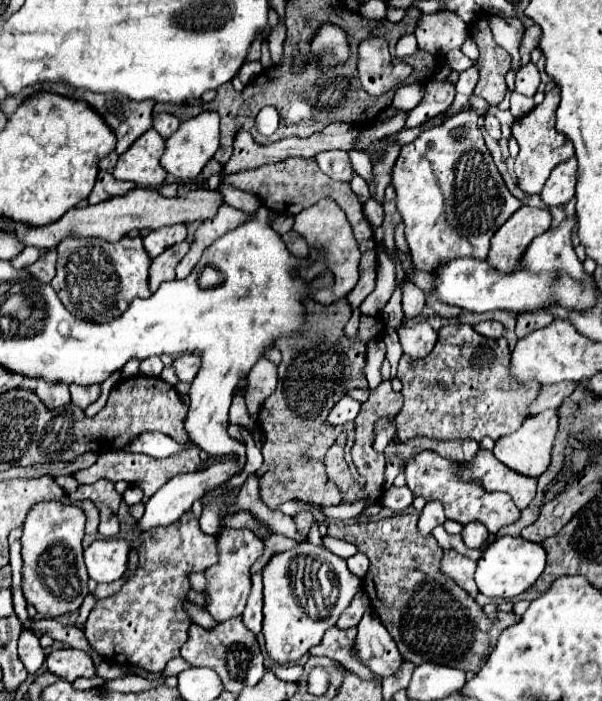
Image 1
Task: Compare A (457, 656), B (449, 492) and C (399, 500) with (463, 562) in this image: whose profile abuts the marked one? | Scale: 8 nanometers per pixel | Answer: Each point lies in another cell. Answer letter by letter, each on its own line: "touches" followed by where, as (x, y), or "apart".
A: touches (452, 578)
B: apart
C: apart

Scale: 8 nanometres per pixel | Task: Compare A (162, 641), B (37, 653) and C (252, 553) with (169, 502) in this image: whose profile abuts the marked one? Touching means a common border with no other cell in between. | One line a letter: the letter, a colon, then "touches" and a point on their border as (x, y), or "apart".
A: touches (166, 525)
B: apart
C: apart

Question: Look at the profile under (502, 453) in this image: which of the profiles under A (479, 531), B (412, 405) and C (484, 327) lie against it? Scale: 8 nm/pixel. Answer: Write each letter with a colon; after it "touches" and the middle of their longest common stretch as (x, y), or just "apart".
A: apart
B: touches (514, 431)
C: apart

